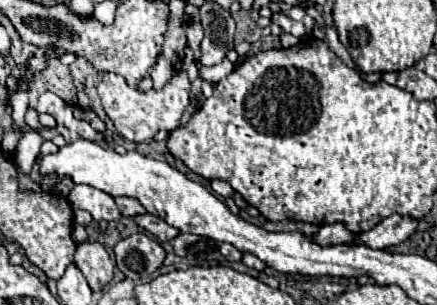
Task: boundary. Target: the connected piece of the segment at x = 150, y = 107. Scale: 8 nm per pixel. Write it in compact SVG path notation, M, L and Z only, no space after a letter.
M174 72L172 80L158 92L138 92L138 88L130 88L124 78L116 74L104 74L102 84L98 84L98 96L102 100L102 108L112 120L116 132L130 140L130 142L146 142L152 140L158 130L176 130L180 126L180 116L184 108L188 106L188 96L190 96L190 80L186 72Z

